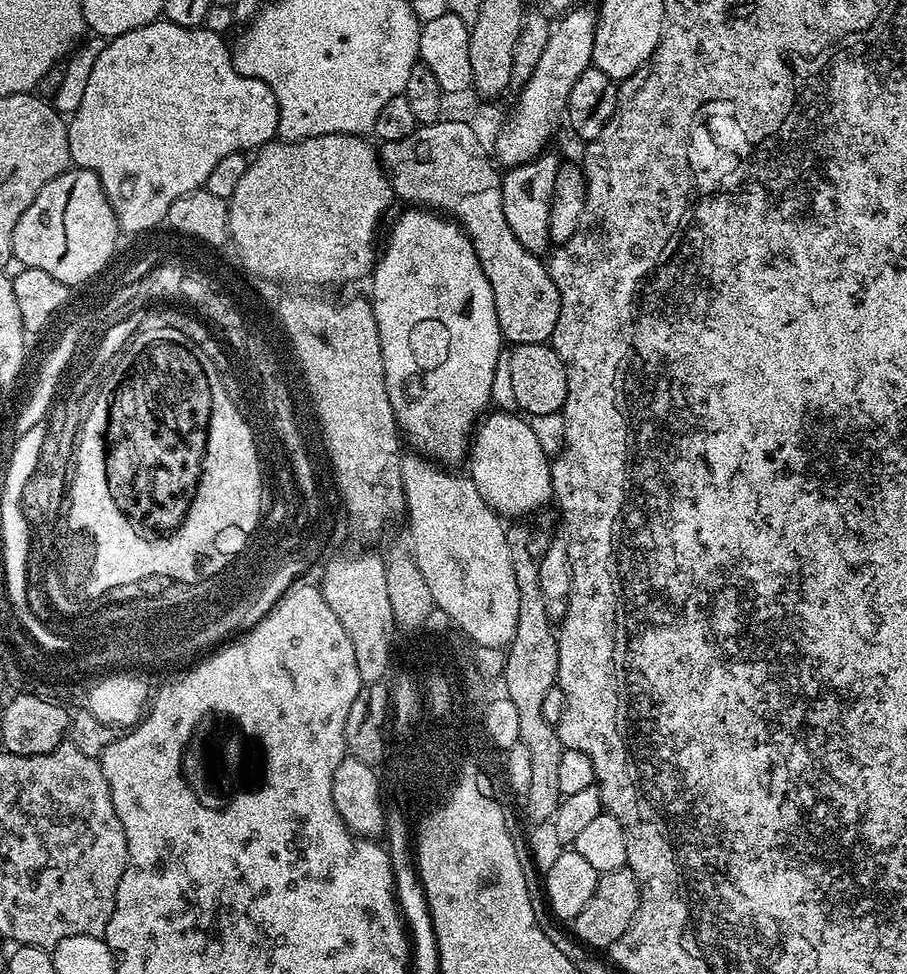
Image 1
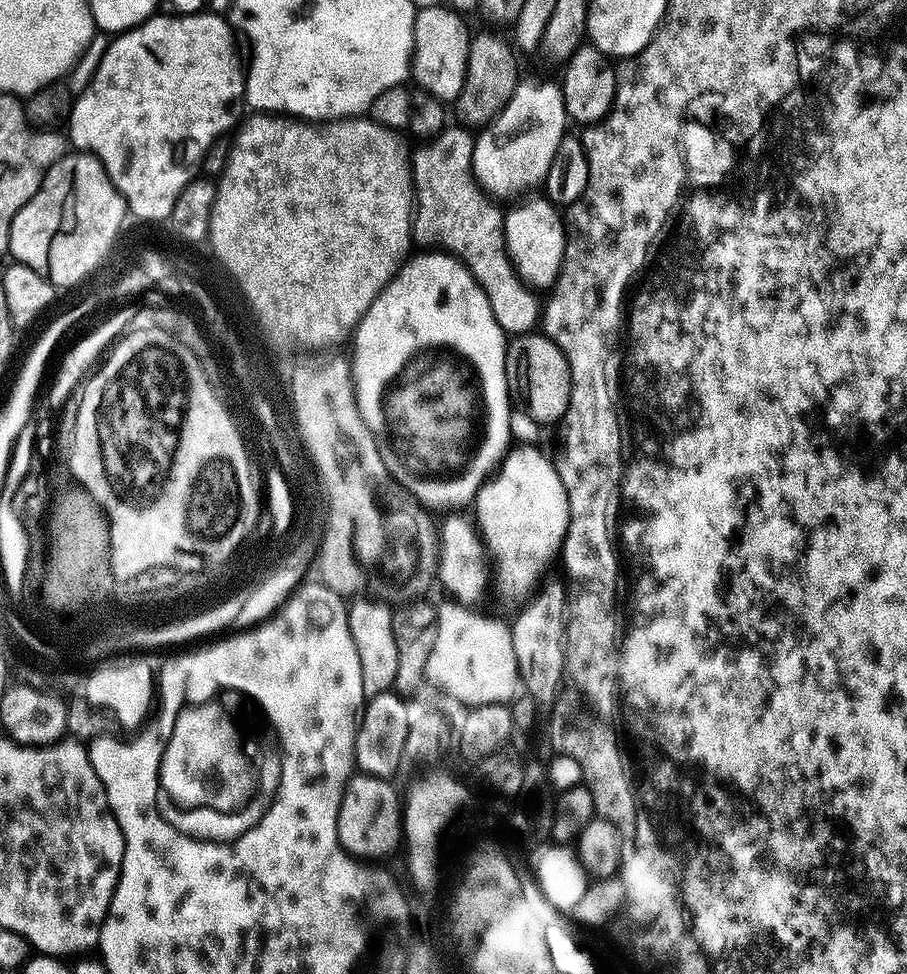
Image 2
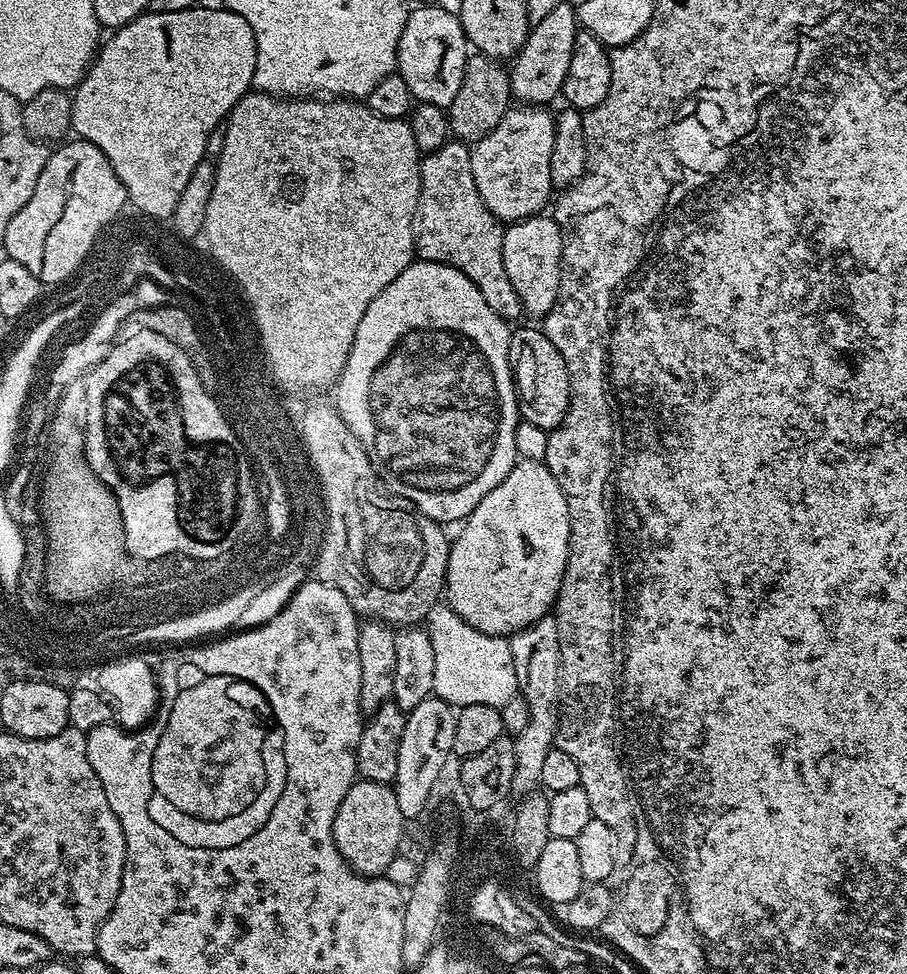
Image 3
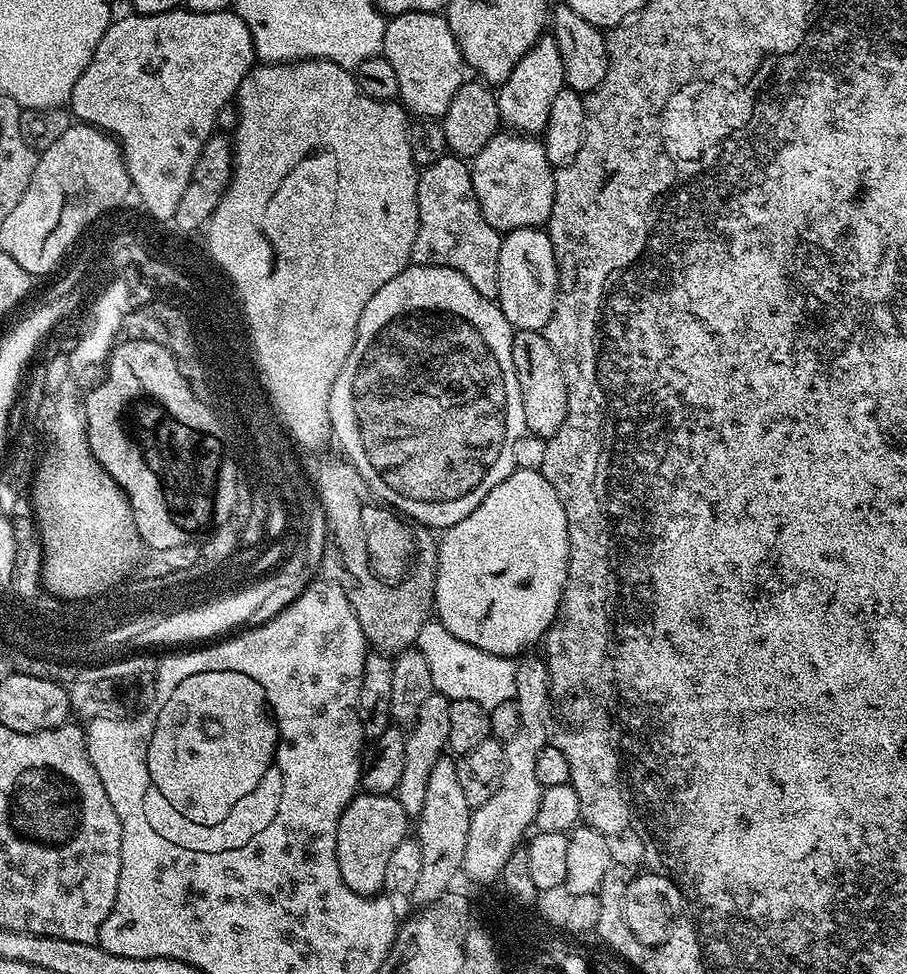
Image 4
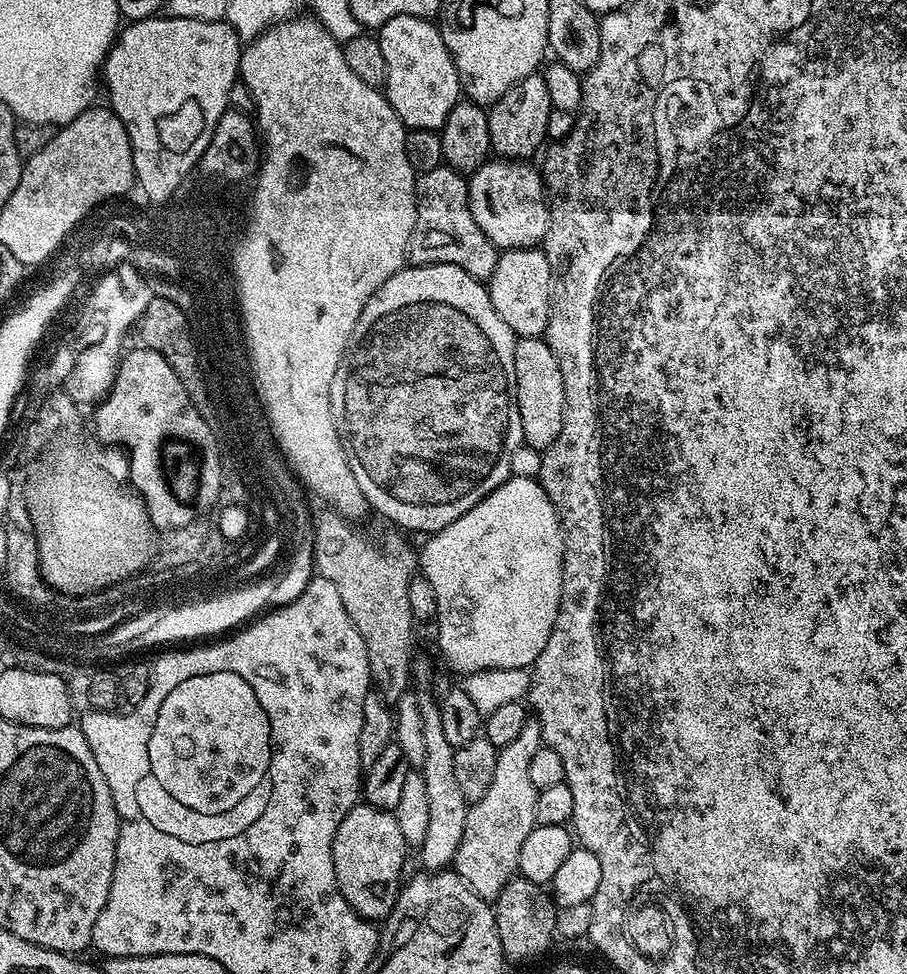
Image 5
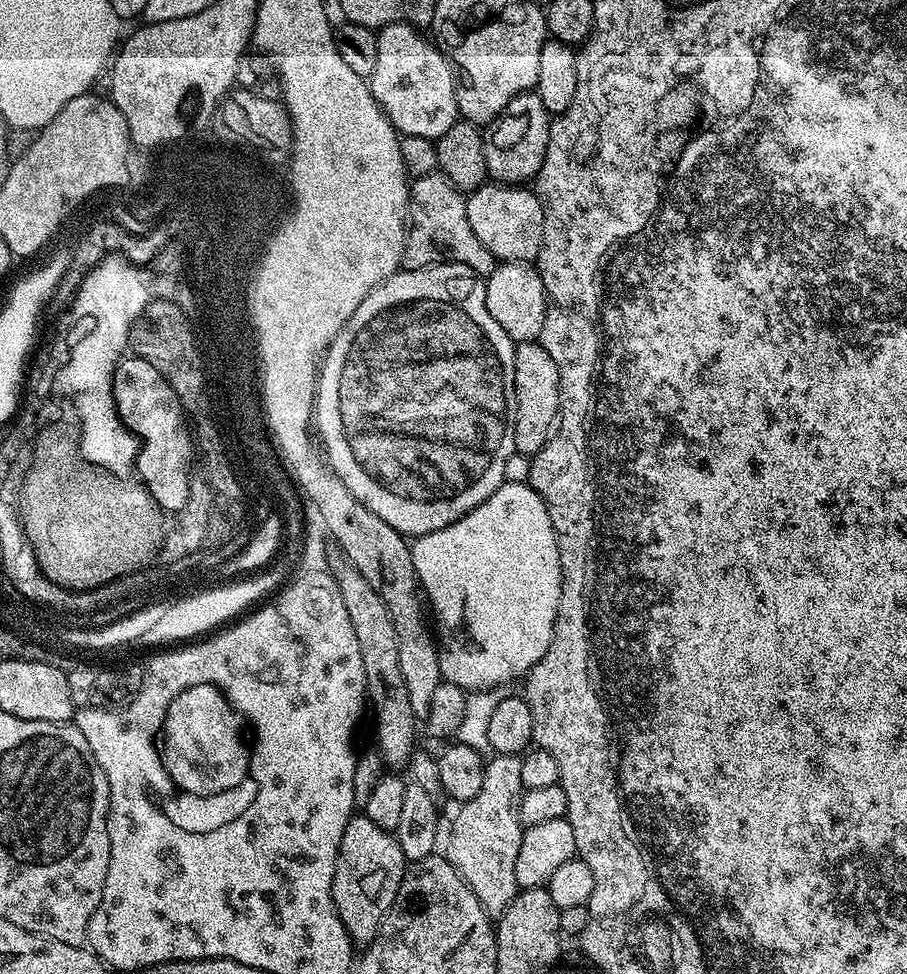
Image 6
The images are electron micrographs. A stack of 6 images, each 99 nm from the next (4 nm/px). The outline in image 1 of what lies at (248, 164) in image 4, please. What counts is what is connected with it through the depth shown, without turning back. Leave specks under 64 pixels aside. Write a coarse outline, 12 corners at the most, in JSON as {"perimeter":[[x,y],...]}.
{"perimeter":[[364,136],[275,139],[227,201],[264,276],[373,271],[394,193]]}

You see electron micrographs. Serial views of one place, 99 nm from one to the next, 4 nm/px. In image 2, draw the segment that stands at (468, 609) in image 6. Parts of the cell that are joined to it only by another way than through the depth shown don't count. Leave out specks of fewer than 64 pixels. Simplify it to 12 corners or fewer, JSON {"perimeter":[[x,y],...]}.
{"perimeter":[[516,446],[476,492],[494,588],[524,602],[561,555],[555,463]]}

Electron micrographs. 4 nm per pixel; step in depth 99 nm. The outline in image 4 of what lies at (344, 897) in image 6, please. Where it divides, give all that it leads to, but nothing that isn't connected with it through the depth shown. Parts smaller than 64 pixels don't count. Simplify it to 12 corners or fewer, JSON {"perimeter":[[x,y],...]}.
{"perimeter":[[395,795],[352,797],[336,831],[342,882],[374,896],[410,832]]}

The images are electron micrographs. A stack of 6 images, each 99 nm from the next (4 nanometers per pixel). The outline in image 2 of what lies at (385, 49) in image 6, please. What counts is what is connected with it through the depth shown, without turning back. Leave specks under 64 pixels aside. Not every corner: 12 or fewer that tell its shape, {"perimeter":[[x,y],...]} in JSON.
{"perimeter":[[448,6],[421,8],[411,79],[455,102],[470,31]]}

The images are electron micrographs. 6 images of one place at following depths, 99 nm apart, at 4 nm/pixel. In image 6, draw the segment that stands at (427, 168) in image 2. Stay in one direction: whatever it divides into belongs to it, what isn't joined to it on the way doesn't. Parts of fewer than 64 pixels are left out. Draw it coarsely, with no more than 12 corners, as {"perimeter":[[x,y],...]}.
{"perimeter":[[439,171],[408,190],[405,269],[498,261],[470,230],[466,196]]}

